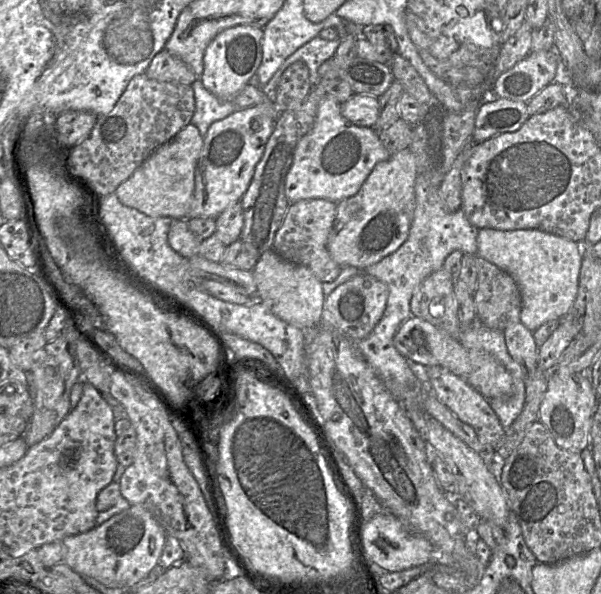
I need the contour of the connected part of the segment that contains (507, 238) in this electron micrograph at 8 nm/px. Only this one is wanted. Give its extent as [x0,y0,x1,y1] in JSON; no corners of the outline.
[479,229,582,332]

